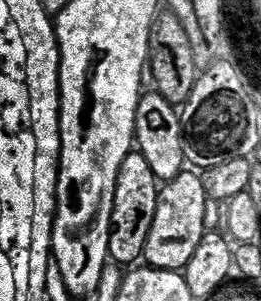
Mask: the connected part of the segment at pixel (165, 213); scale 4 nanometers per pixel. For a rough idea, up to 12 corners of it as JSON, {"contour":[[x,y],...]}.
{"contour":[[200,176],[157,195],[144,264],[183,271],[206,230]]}

